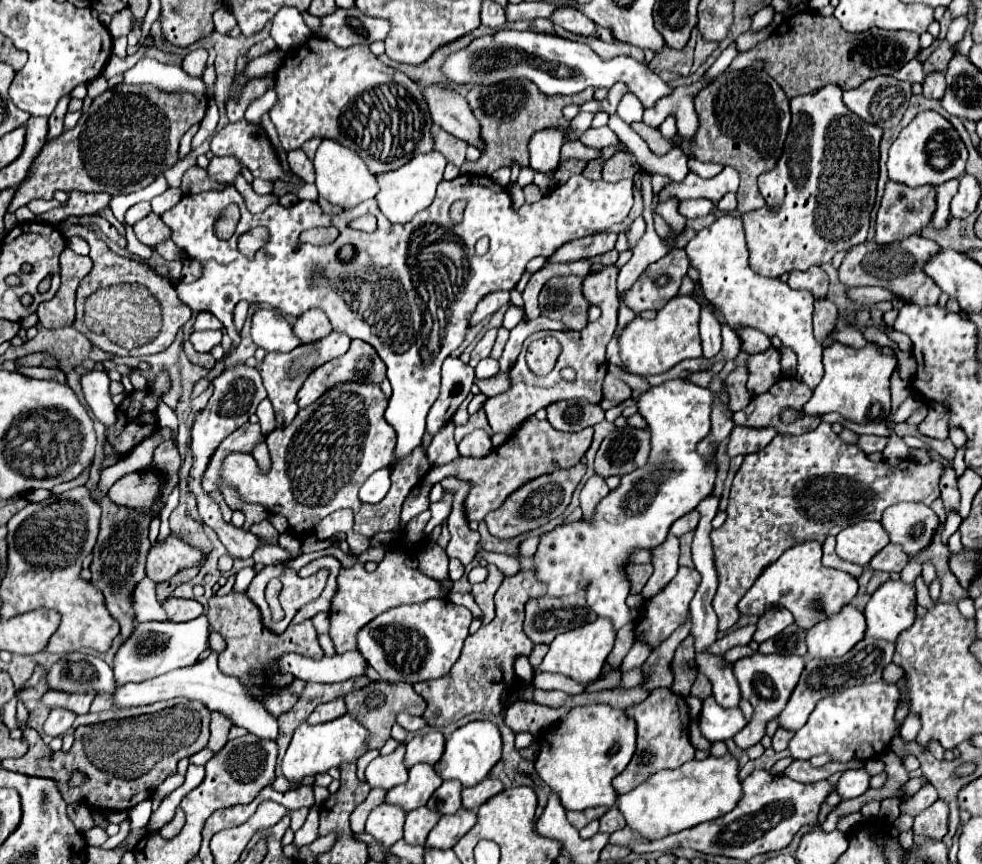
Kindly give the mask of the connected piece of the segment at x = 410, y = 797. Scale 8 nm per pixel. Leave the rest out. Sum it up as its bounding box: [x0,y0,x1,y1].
[386,764,442,812]

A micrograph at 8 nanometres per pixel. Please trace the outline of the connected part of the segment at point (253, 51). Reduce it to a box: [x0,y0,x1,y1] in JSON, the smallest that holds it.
[248,38,276,60]

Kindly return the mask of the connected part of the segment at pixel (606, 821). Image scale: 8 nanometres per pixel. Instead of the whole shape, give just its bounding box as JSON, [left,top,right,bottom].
[600,806,626,834]

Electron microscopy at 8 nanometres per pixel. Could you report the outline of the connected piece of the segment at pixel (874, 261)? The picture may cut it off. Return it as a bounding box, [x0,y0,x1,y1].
[840,234,942,306]

